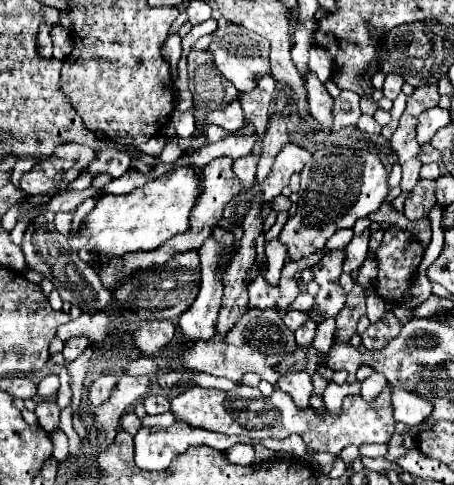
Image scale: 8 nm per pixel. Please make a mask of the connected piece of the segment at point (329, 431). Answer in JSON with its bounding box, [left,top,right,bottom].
[172,385,396,456]

